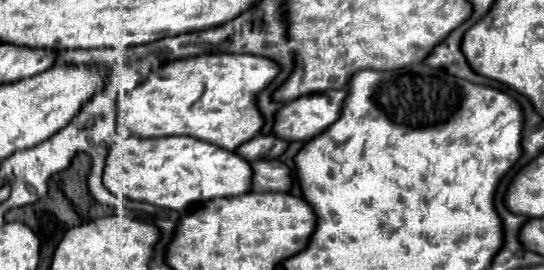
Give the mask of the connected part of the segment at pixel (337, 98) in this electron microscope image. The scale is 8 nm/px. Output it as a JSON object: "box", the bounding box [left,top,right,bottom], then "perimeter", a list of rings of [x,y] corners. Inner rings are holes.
{"box":[274,91,348,141],"perimeter":[[[326,91],[326,93],[316,93],[314,97],[300,97],[298,101],[284,105],[276,113],[274,133],[278,137],[282,137],[284,141],[310,141],[310,139],[318,137],[340,117],[346,95],[348,95],[348,91]]]}

